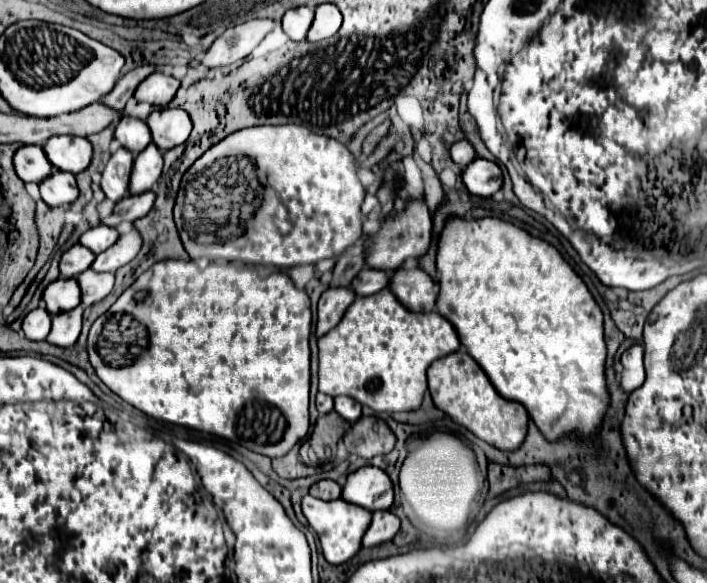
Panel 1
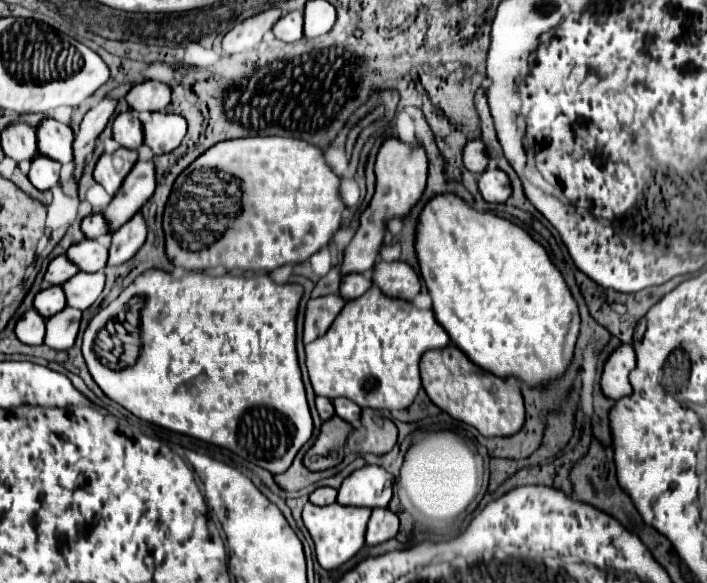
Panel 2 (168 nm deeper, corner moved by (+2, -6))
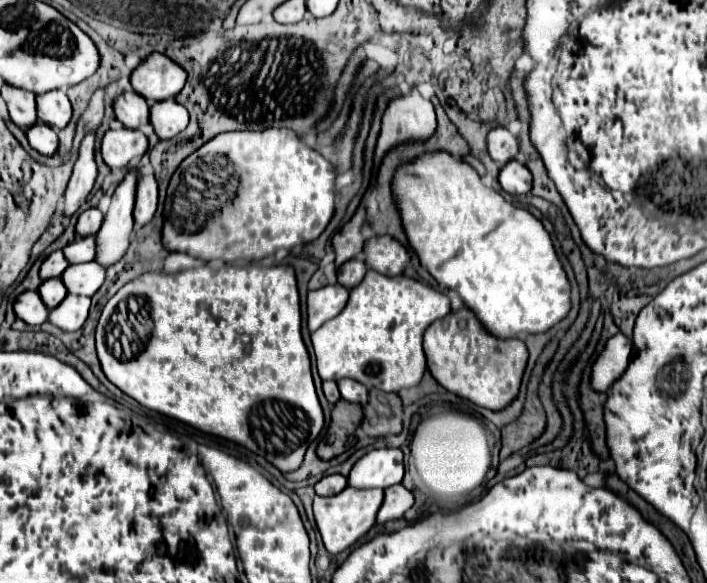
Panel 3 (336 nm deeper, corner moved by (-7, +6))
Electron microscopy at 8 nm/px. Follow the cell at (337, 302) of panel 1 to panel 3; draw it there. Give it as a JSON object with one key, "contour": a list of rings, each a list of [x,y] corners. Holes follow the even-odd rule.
{"contour":[[[340,284],[308,292],[308,330],[314,332],[326,320],[340,314],[340,310],[346,306],[346,300],[348,300],[348,290]]]}

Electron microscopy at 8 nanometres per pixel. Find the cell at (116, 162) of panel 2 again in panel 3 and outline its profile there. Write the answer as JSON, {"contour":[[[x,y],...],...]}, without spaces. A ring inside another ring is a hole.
{"contour":[[[108,130],[102,138],[102,158],[110,168],[124,168],[138,162],[148,150],[148,138],[140,130]]]}

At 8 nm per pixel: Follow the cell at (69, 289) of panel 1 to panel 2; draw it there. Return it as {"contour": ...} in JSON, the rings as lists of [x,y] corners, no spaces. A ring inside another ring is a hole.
{"contour":[[[49,286],[45,290],[41,290],[35,296],[35,310],[43,316],[43,318],[51,318],[57,312],[61,312],[67,306],[65,300],[65,292],[61,286]]]}

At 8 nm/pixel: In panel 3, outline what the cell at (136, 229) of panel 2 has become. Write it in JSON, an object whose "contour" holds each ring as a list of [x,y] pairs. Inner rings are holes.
{"contour":[[[140,174],[138,184],[136,184],[136,204],[134,204],[134,220],[136,228],[144,226],[146,222],[152,220],[158,204],[158,182],[154,174]]]}

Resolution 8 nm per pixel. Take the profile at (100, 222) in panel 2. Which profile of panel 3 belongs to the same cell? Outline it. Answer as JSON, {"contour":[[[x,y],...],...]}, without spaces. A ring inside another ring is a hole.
{"contour":[[[98,208],[84,210],[76,222],[76,234],[78,236],[94,236],[100,230],[102,220],[104,220],[104,214]]]}

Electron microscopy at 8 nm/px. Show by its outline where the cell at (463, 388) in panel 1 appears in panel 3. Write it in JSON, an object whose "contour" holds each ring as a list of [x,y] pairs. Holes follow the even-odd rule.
{"contour":[[[466,306],[452,310],[448,316],[426,328],[424,352],[428,358],[428,370],[446,390],[488,410],[504,408],[516,398],[528,360],[528,350],[522,340],[500,340],[492,336]]]}

